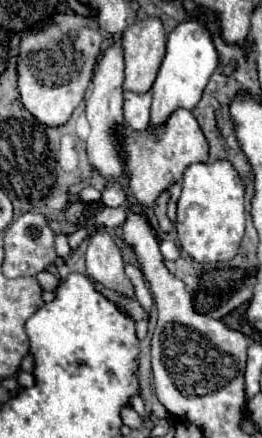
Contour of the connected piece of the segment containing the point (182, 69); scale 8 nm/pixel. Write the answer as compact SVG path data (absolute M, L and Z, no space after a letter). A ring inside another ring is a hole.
M190 18L180 22L170 34L166 42L166 56L158 70L158 78L152 86L152 124L166 122L166 116L176 108L194 108L198 104L202 90L206 88L212 72L218 68L218 52L212 40L212 34L206 24L198 18Z

